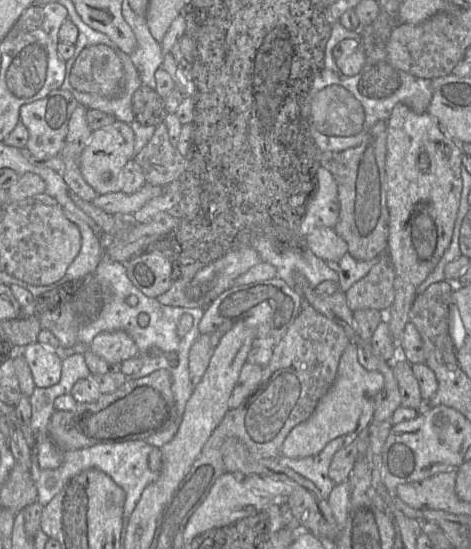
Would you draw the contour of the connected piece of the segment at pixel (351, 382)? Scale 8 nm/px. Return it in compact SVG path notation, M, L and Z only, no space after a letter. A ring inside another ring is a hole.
M349 344L341 355L333 385L311 416L289 432L280 454L292 459L306 458L321 452L333 439L347 436L355 430L365 403L374 398L383 386L384 376L378 371L366 370L358 361L355 345Z

